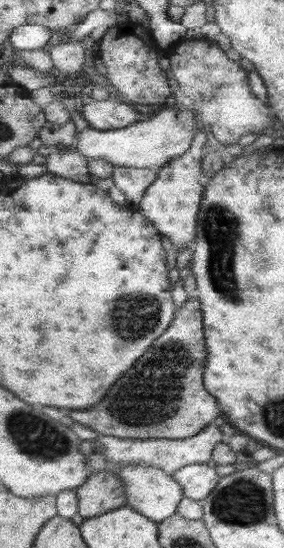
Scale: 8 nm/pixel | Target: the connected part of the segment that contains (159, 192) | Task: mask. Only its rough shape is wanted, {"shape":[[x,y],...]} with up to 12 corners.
{"shape":[[204,145],[158,171],[138,205],[177,253],[195,248]]}

